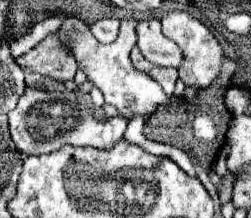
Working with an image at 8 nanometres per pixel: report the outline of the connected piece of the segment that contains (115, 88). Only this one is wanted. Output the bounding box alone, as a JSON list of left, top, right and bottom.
[61,17,173,117]

